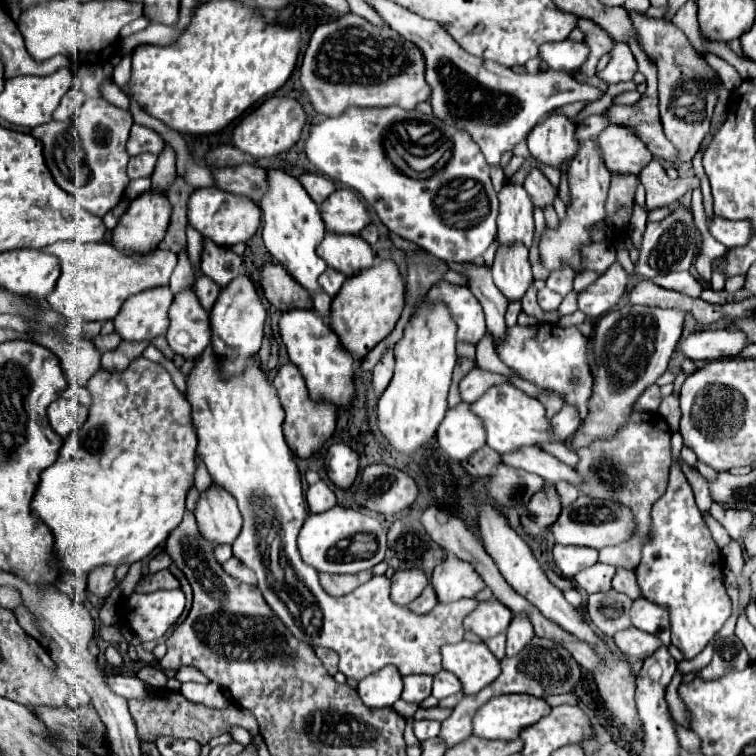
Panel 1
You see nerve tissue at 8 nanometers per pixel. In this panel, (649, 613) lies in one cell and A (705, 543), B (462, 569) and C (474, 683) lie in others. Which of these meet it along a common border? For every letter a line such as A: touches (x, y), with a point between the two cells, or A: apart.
A: touches (667, 613)
B: apart
C: apart

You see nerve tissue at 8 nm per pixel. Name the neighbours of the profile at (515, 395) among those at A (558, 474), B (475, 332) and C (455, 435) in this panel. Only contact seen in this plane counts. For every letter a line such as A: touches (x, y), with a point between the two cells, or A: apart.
A: touches (521, 446)
B: apart
C: touches (481, 422)

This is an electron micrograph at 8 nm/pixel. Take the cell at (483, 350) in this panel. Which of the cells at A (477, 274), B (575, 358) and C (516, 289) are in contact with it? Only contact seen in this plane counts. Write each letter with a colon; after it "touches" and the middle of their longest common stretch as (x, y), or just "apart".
A: touches (492, 336)
B: touches (503, 361)
C: apart

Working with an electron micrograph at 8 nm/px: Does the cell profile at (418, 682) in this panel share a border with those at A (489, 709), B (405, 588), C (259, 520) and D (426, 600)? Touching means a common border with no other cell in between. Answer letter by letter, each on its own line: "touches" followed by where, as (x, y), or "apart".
A: apart
B: apart
C: touches (418, 674)
D: apart

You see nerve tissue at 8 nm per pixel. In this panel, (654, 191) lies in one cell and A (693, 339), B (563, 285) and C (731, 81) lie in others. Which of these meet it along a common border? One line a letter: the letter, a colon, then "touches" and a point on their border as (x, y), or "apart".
A: apart
B: apart
C: apart

